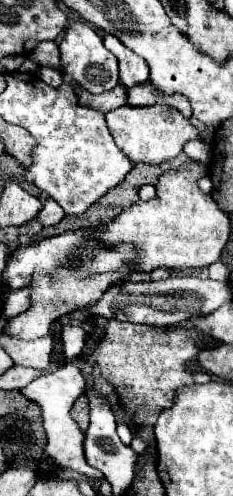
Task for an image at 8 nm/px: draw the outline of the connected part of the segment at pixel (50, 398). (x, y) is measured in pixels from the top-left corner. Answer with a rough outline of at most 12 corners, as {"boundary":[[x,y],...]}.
{"boundary":[[75,364],[21,388],[41,406],[45,456],[61,468],[101,478],[83,456],[69,414],[85,392]]}

